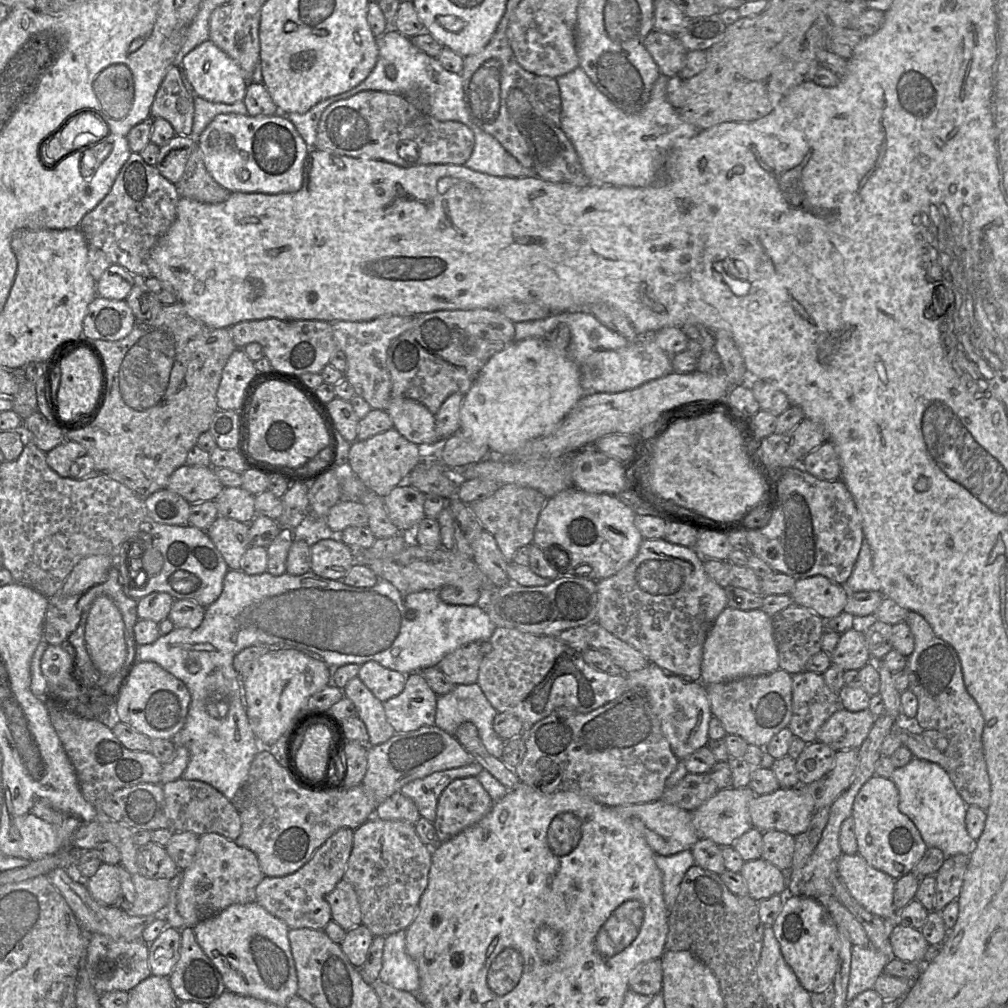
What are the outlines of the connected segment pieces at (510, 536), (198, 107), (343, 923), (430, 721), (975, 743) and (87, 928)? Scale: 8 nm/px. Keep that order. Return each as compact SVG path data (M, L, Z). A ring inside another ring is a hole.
M506 484L500 486L490 497L467 505L474 512L483 529L493 535L506 561L510 563L520 547L533 543L538 517L546 501L547 497L536 489Z
M194 96L194 119L191 136L197 139L208 124L219 114L248 115L243 101L233 104L214 103Z
M341 879L327 897L331 917L345 931L362 924L360 904L353 886Z
M421 672L407 674L403 691L383 702L386 718L396 733L435 725L437 697Z
M908 611L905 621L914 637L914 650L907 657L909 687L918 699L914 720L920 730L934 729L948 739L945 770L967 805L987 810L990 804L990 779L984 757L982 733L984 718L963 680L962 666L955 649L938 637L922 615Z
M55 868L46 874L48 880L63 895L86 934L102 934L114 940L141 940L143 930L158 916L131 916L123 908L105 905L96 901L89 893L85 883L73 880L66 869Z

